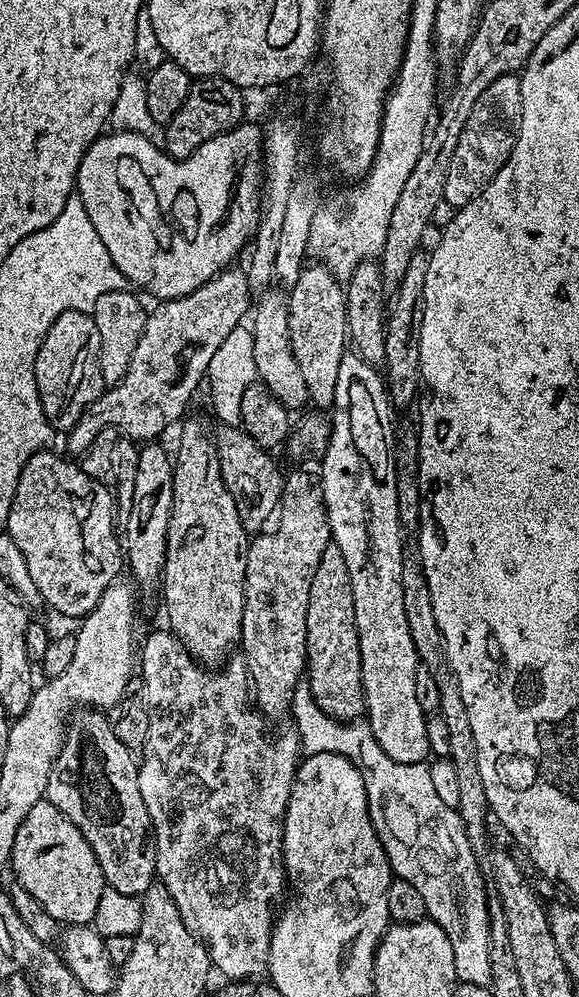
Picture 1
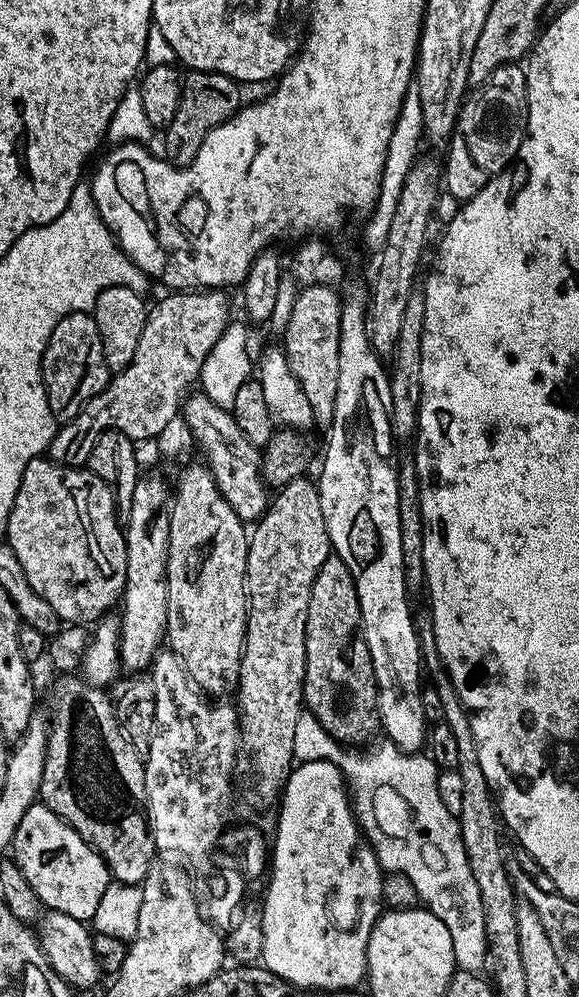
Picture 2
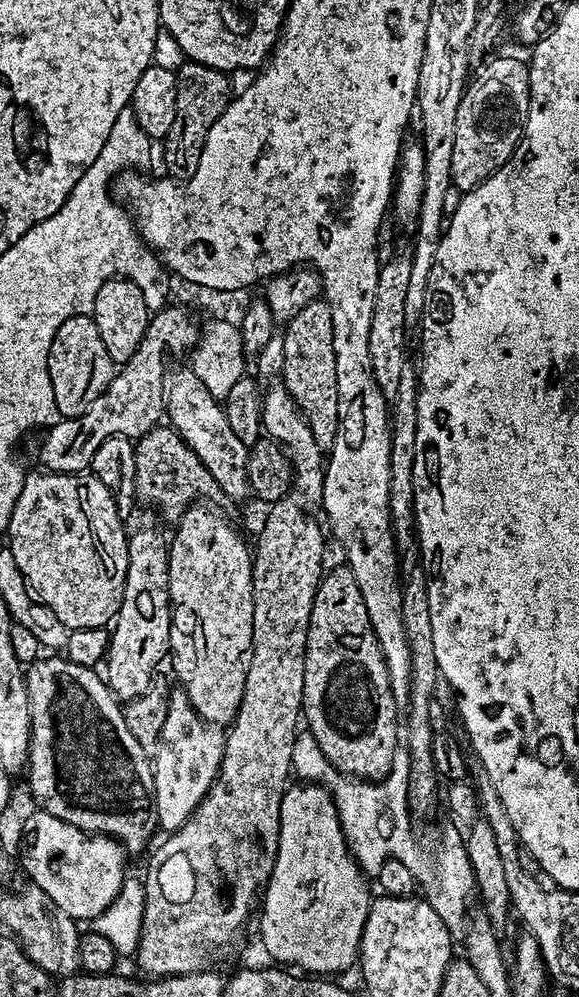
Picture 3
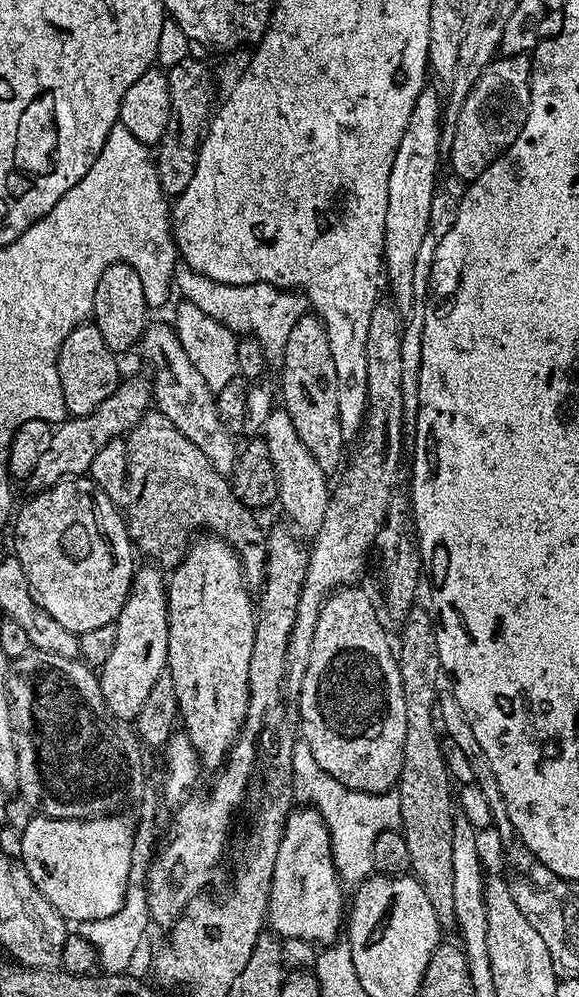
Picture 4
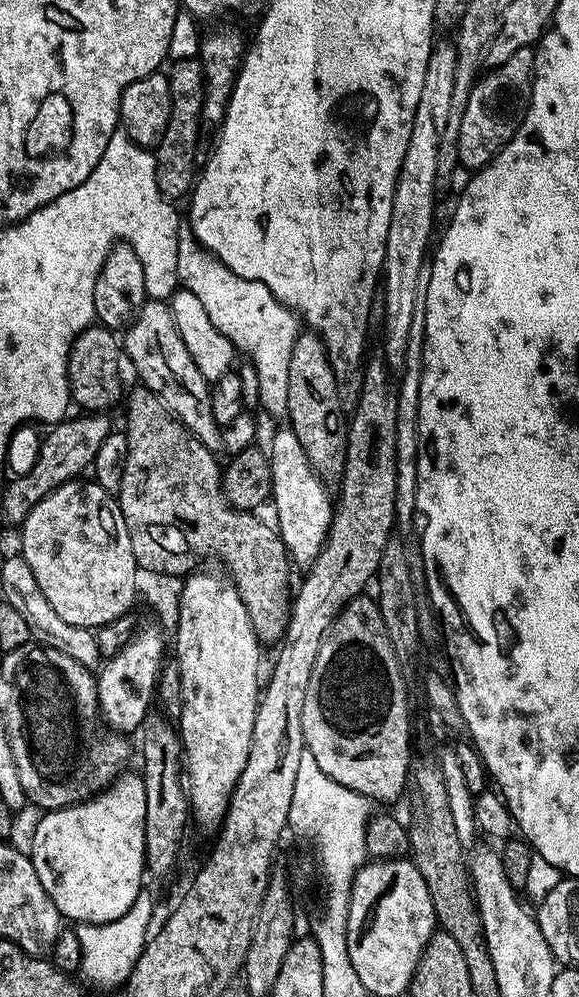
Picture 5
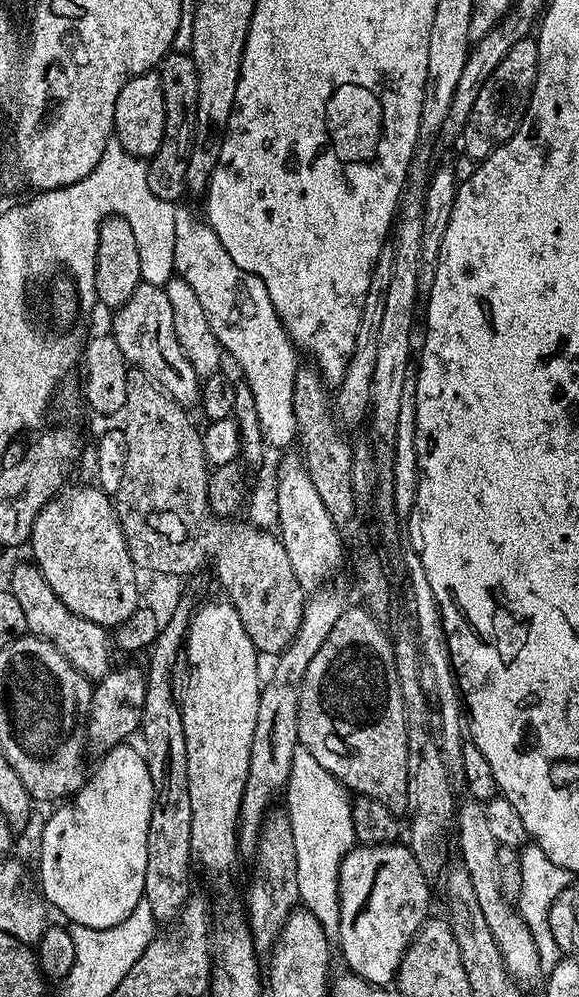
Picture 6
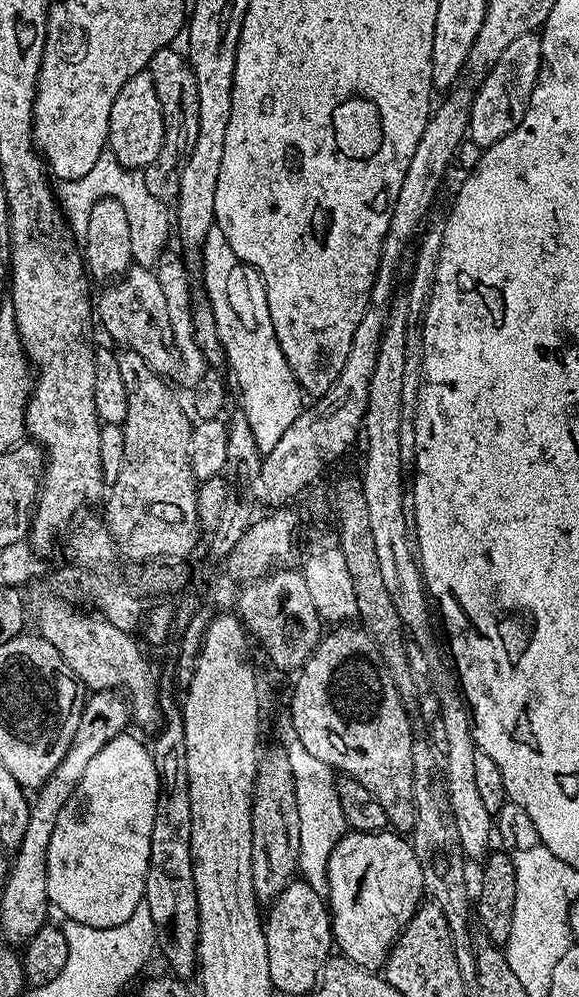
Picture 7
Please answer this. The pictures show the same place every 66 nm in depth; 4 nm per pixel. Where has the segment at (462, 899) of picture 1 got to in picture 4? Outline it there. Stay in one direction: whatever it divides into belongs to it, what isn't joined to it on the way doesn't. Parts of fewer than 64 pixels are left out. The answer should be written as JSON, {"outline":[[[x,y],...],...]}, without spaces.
{"outline":[[[303,738],[297,739],[292,751],[292,779],[297,793],[305,796],[307,803],[319,812],[326,822],[332,843],[332,861],[341,881],[356,886],[373,875],[374,842],[386,831],[396,830],[400,823],[400,797],[391,792],[359,792],[347,788],[338,778],[326,774],[314,760],[310,746]]]}

